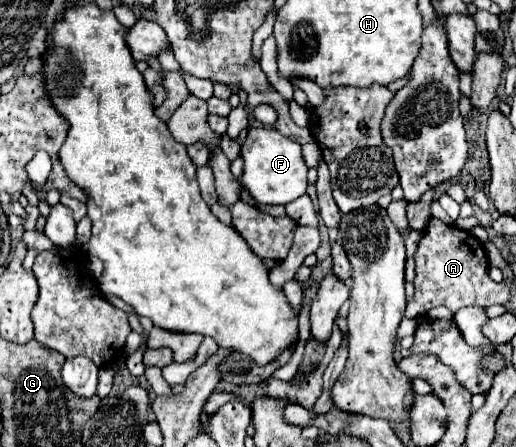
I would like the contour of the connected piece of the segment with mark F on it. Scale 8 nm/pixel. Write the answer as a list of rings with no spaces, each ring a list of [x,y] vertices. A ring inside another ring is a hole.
[[[249,128],[241,156],[245,160],[241,184],[259,204],[289,204],[307,192],[307,164],[301,154],[301,144],[285,138],[273,128]]]

